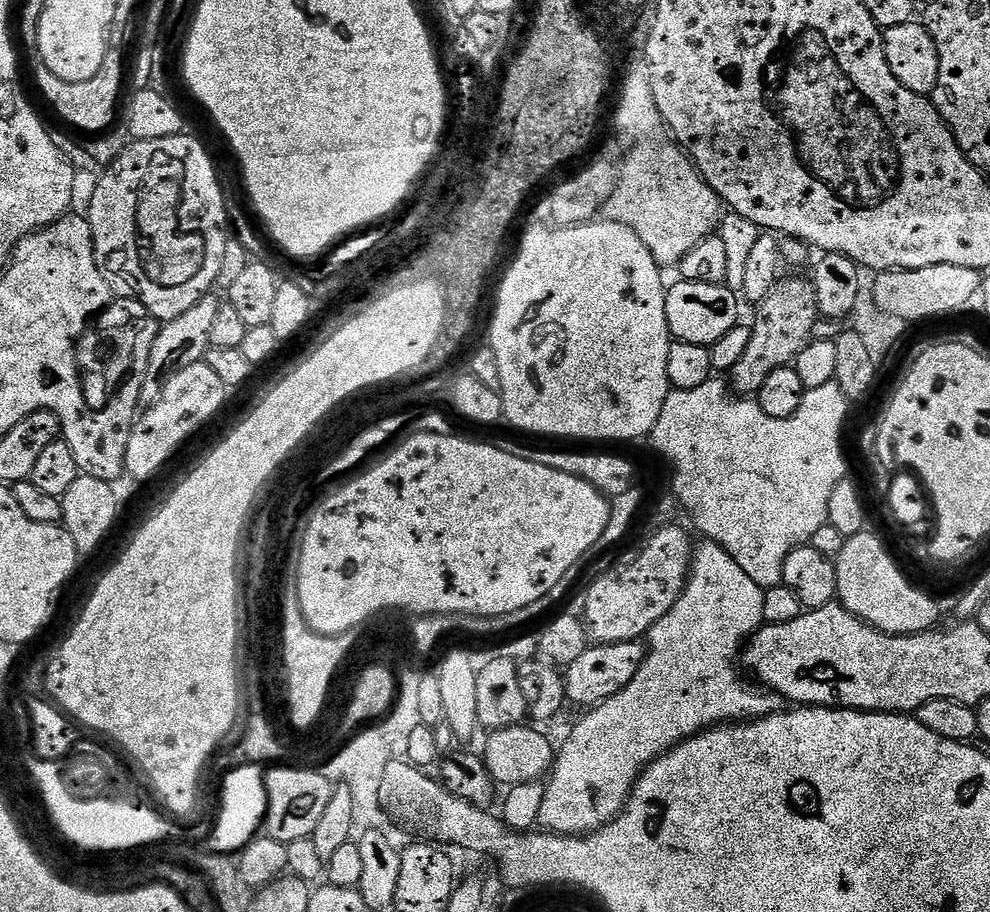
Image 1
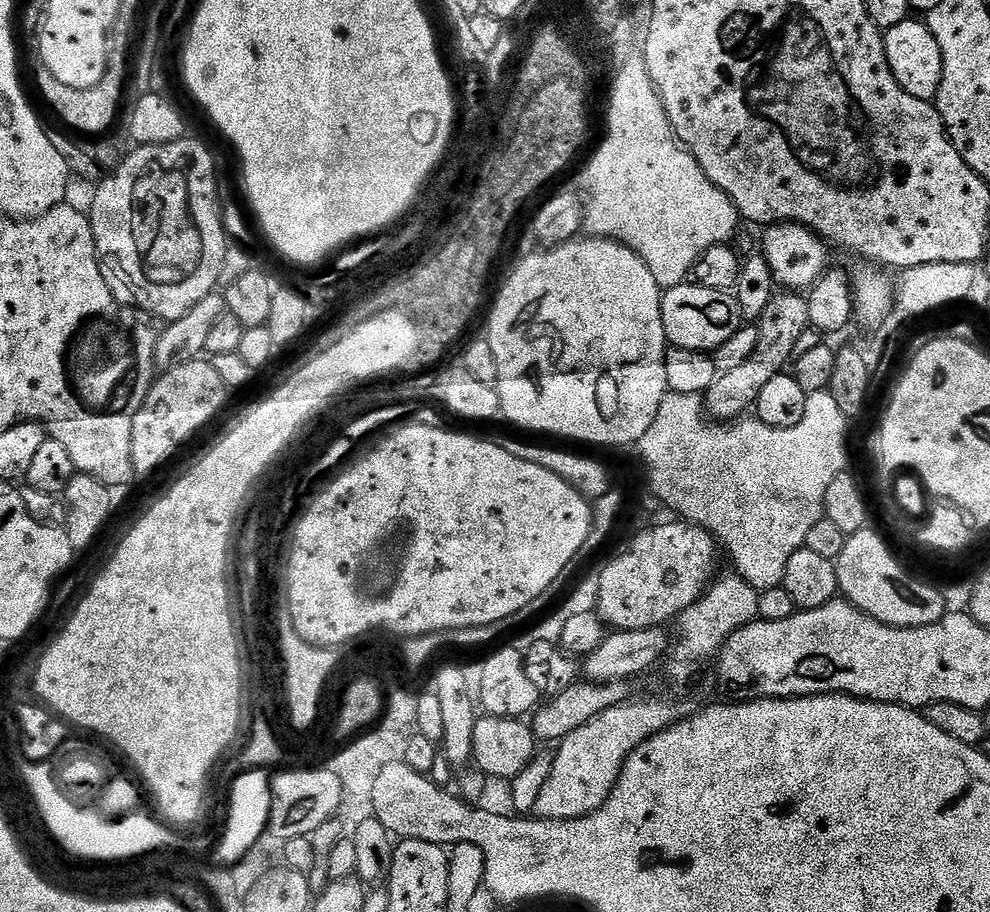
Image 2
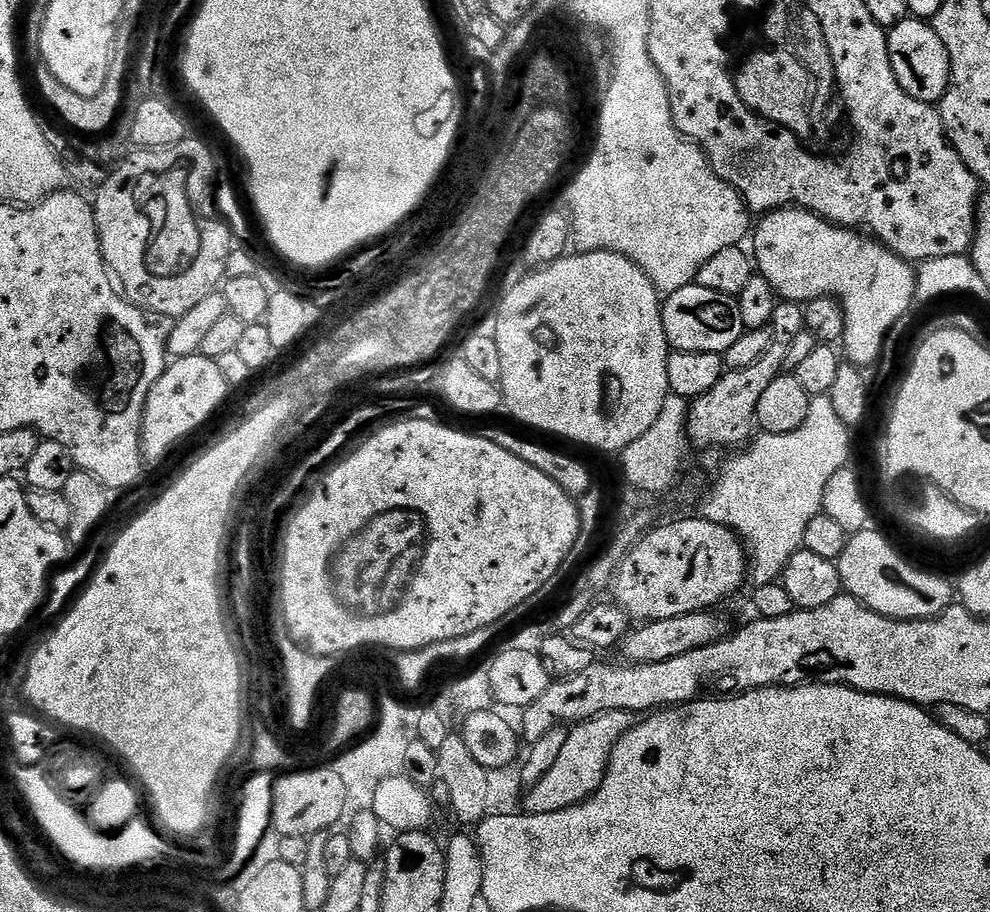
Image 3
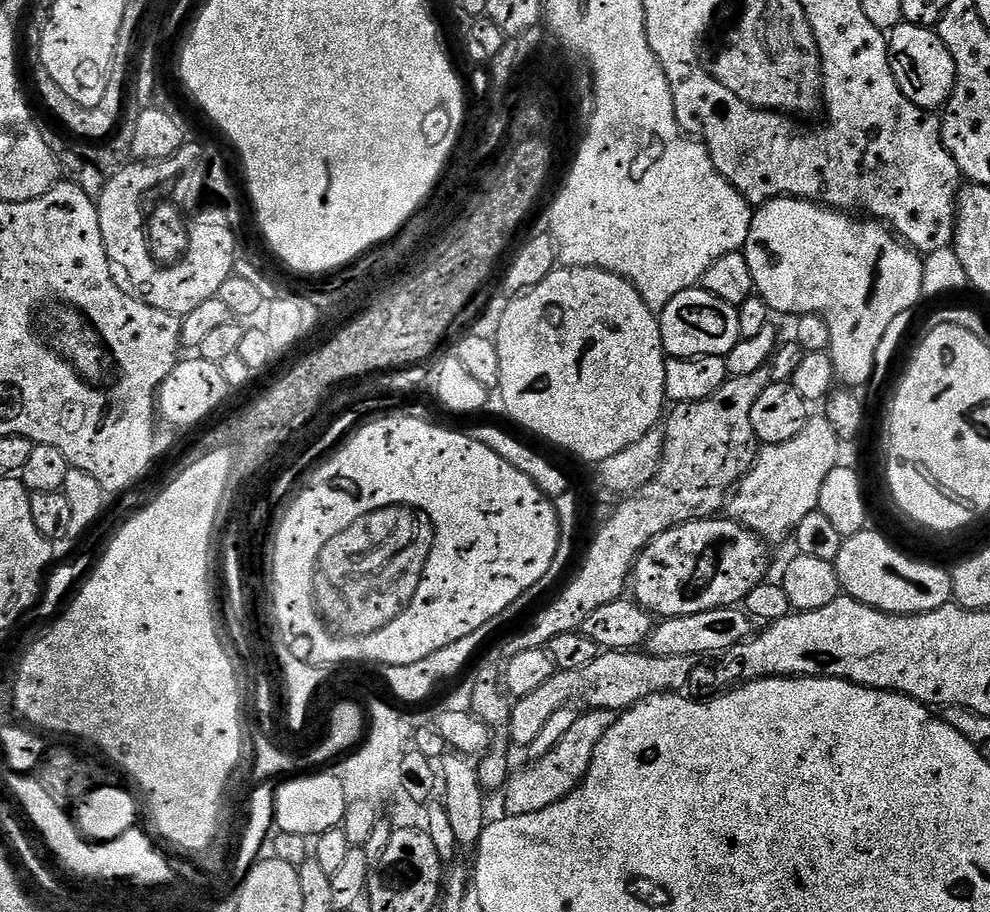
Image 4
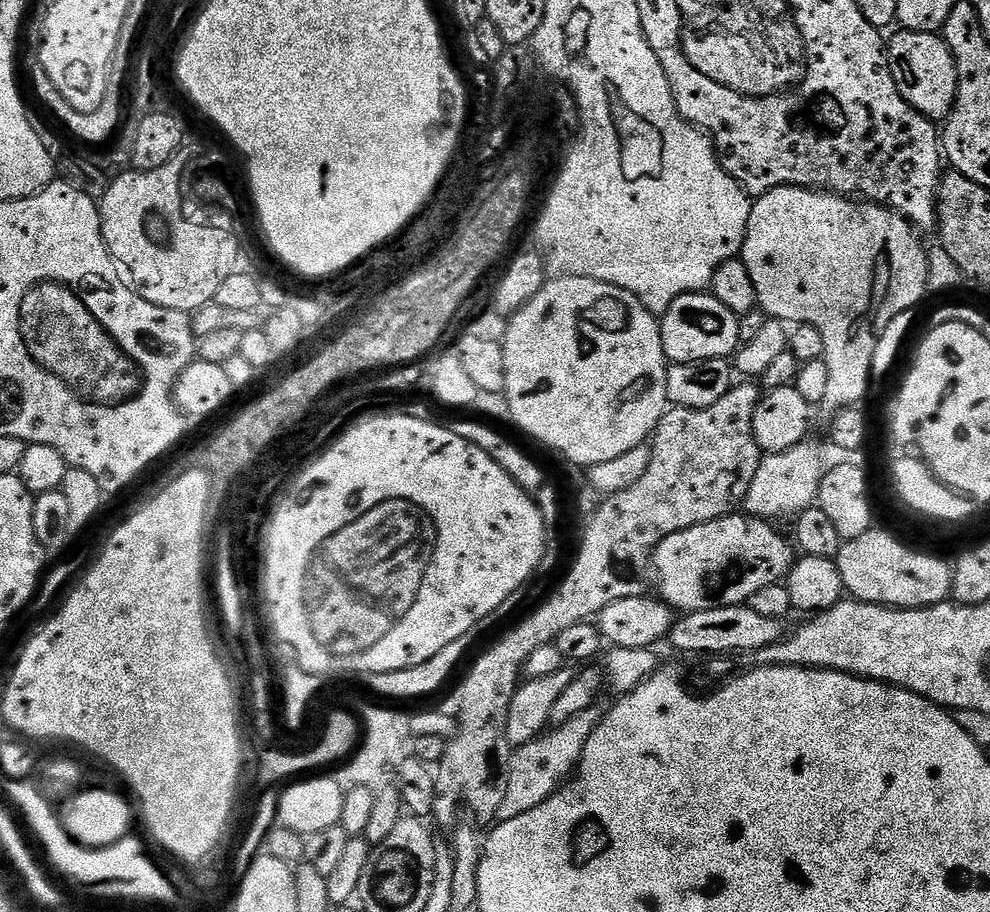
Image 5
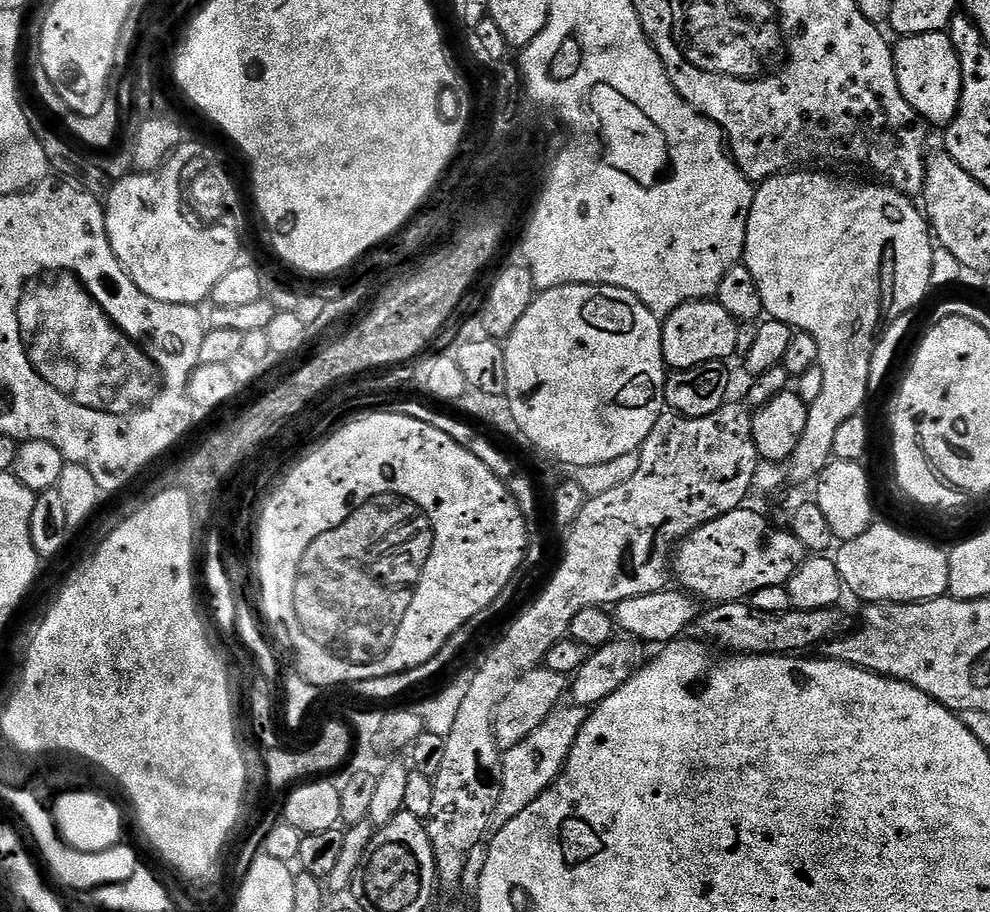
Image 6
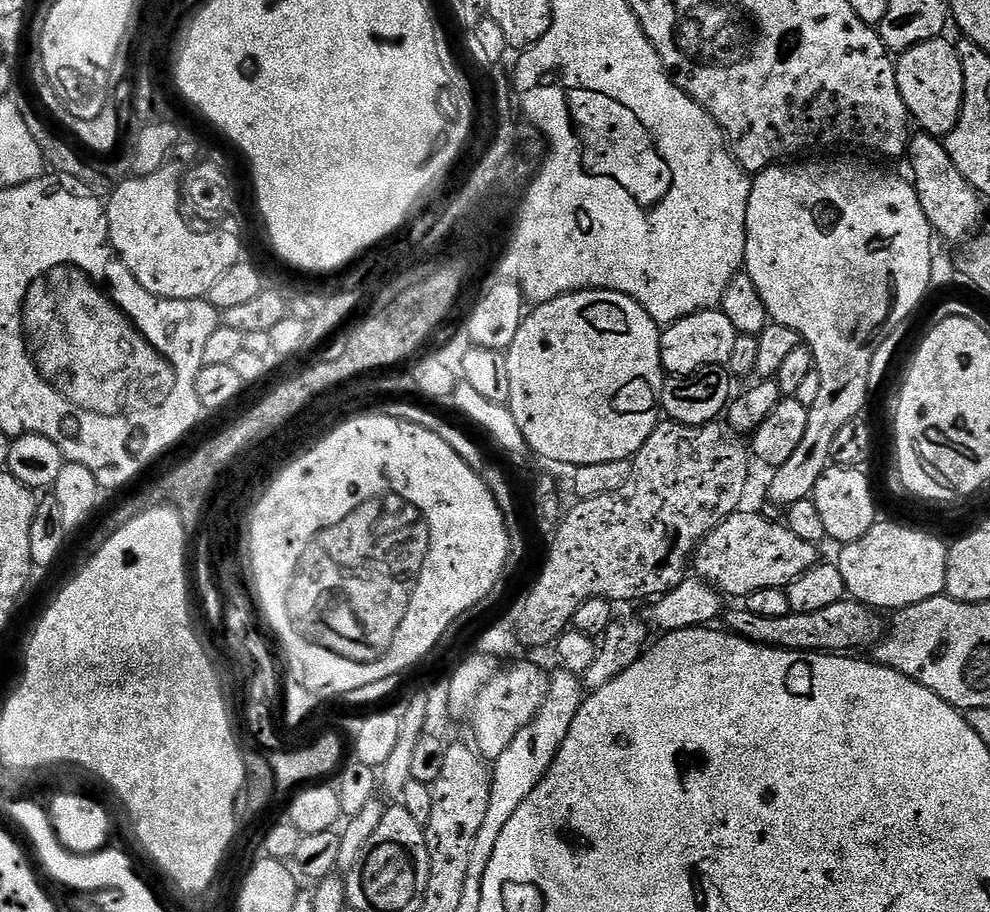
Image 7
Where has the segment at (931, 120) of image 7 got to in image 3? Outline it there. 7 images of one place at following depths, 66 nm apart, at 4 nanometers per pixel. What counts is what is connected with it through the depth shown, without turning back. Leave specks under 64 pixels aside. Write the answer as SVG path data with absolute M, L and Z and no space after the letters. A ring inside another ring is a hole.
M919 18L898 22L898 26L887 29L887 33L890 66L894 66L894 78L898 78L898 86L902 86L910 98L918 98L918 102L939 105L950 82L950 54L946 54L942 38L938 38L929 21Z

